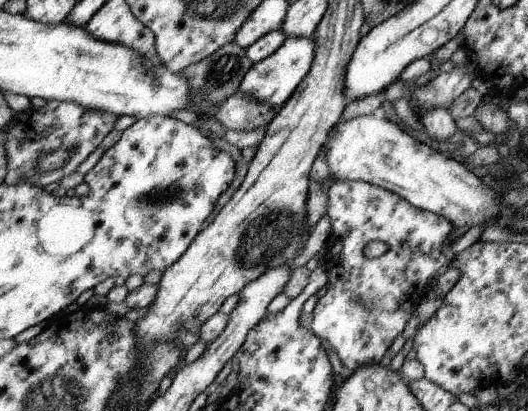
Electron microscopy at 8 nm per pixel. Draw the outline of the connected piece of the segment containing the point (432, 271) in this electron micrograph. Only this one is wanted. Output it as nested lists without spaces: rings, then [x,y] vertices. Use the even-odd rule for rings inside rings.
[[[336,180],[328,190],[328,197],[327,214],[328,217],[330,217],[332,230],[331,237],[326,242],[323,252],[321,253],[320,262],[320,265],[324,268],[327,275],[327,284],[325,285],[326,293],[319,298],[313,310],[314,318],[311,324],[311,330],[321,340],[326,339],[326,341],[330,343],[338,357],[341,359],[341,362],[344,364],[344,367],[348,367],[348,369],[355,371],[363,366],[380,365],[379,363],[382,361],[382,357],[386,355],[386,351],[388,351],[394,339],[403,333],[405,325],[411,318],[416,302],[424,297],[424,295],[428,293],[428,290],[431,289],[431,281],[433,279],[437,280],[440,275],[449,269],[454,256],[452,252],[451,238],[453,237],[452,234],[455,227],[446,218],[429,212],[428,210],[414,207],[414,205],[408,203],[398,194],[386,191],[377,185],[369,184],[362,180]],[[376,240],[384,242],[388,249],[384,255],[370,259],[363,253],[364,246]]]

